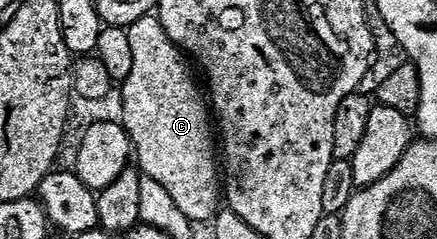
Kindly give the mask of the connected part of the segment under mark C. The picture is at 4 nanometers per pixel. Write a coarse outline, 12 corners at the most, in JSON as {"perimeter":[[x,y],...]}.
{"perimeter":[[159,16],[127,26],[122,124],[188,221],[222,209],[214,121]]}

